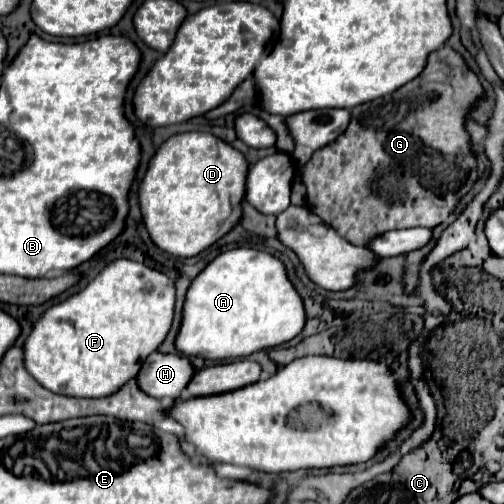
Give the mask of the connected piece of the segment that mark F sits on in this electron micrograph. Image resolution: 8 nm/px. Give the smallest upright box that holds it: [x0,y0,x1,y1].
[22,258,174,398]

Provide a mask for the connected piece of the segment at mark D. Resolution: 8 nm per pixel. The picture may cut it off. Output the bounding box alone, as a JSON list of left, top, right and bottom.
[138,132,248,256]

